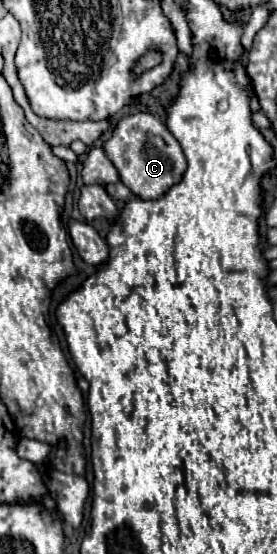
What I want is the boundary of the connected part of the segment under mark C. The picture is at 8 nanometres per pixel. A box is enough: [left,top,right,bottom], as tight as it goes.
[104,113,186,199]

